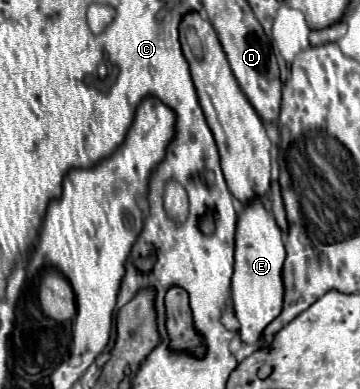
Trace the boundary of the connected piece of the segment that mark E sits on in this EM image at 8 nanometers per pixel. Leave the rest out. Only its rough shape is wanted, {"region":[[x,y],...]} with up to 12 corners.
{"region":[[262,202],[236,226],[240,340],[262,348],[282,312],[282,230]]}

